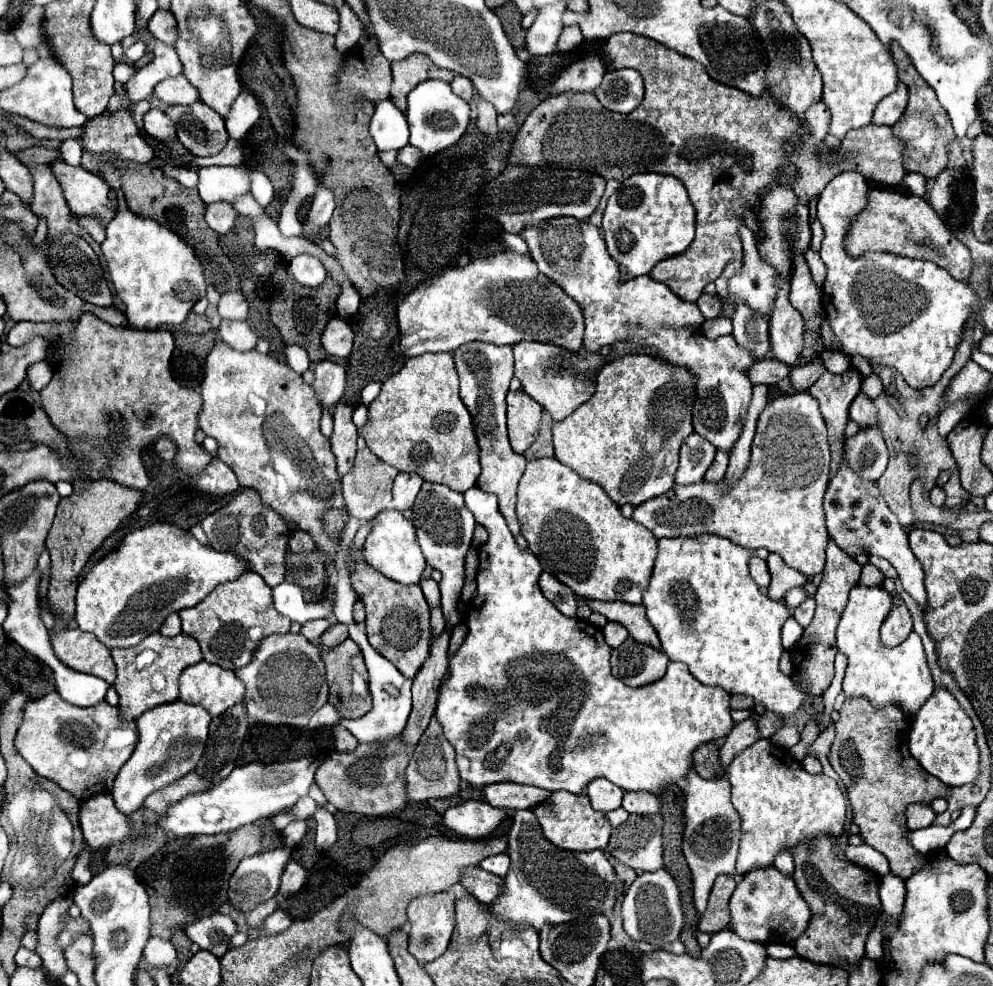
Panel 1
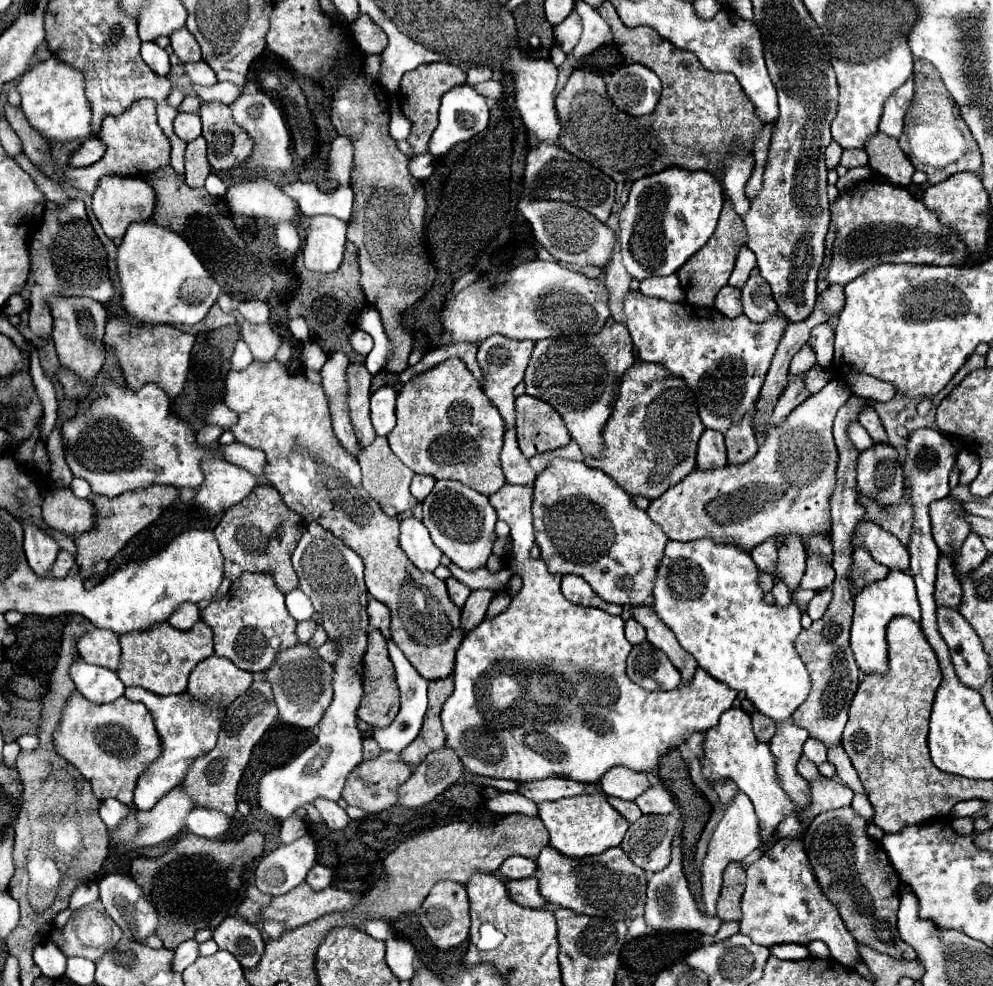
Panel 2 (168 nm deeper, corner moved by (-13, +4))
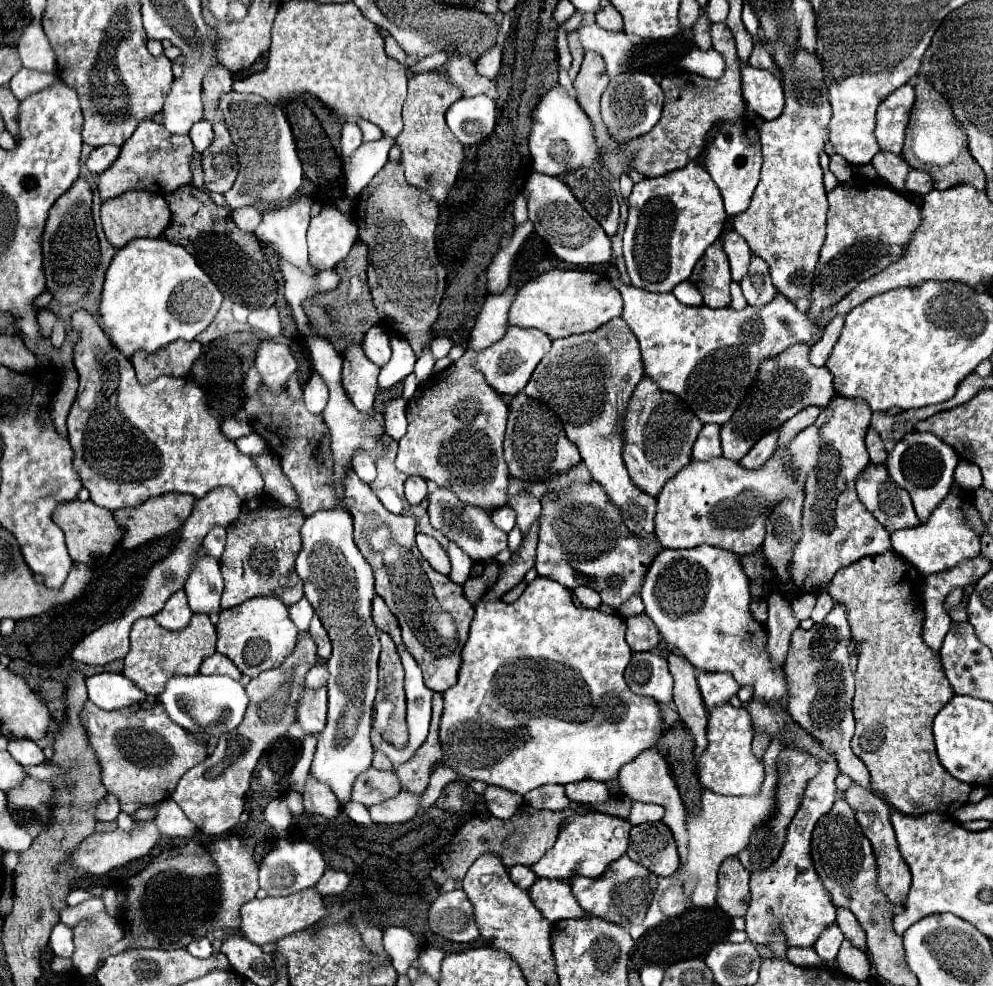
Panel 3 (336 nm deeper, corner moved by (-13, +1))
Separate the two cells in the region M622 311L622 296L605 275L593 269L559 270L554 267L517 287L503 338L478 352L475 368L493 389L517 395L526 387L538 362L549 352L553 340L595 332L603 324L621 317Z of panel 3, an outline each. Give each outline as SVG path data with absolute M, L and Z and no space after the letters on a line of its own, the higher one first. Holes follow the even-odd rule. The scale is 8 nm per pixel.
M593 269L547 270L517 287L508 312L507 327L535 328L552 340L573 334L595 332L603 324L619 318L623 299L618 289Z
M507 327L503 338L491 347L478 352L475 361L480 371L493 389L498 392L517 395L529 382L532 372L543 356L549 352L553 340L535 328Z

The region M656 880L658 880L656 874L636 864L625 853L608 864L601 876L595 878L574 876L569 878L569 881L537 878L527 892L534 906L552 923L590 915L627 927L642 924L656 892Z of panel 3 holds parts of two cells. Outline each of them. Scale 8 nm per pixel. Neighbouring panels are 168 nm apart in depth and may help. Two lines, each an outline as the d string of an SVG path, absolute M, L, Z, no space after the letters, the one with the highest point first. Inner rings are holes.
M626 853L608 864L605 872L595 878L574 876L569 878L571 894L585 912L608 922L641 925L656 892L658 876L632 861Z
M537 878L527 892L534 906L552 923L589 916L577 905L571 894L569 881Z

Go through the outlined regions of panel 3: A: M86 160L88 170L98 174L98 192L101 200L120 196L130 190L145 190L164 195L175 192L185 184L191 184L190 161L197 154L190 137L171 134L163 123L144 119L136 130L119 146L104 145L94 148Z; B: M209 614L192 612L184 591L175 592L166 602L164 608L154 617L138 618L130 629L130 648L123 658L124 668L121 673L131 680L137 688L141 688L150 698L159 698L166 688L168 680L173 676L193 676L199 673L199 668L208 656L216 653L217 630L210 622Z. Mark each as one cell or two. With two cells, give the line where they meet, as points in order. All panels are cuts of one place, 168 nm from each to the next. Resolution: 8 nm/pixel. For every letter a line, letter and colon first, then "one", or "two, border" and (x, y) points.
A: two, border (120, 147), (119, 153), (113, 162), (98, 174)
B: two, border (194, 613), (185, 627), (175, 630), (166, 629), (154, 617)

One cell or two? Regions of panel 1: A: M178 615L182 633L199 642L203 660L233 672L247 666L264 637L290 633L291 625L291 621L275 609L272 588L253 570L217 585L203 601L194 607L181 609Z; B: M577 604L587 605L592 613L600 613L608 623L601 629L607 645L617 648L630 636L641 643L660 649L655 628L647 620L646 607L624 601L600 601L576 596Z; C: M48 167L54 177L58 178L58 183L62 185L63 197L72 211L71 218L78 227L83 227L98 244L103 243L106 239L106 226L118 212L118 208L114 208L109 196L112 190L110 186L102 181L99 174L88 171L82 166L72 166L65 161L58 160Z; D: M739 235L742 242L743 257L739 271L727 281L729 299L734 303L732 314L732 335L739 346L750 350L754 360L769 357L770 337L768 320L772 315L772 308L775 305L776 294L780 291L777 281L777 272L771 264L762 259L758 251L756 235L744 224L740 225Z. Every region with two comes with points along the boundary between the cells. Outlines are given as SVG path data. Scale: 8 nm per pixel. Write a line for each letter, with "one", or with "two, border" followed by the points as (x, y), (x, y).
A: one
B: two, border (608, 621), (619, 622), (630, 635)
C: two, border (72, 213), (96, 215), (105, 226)
D: two, border (734, 306), (744, 303), (767, 320)

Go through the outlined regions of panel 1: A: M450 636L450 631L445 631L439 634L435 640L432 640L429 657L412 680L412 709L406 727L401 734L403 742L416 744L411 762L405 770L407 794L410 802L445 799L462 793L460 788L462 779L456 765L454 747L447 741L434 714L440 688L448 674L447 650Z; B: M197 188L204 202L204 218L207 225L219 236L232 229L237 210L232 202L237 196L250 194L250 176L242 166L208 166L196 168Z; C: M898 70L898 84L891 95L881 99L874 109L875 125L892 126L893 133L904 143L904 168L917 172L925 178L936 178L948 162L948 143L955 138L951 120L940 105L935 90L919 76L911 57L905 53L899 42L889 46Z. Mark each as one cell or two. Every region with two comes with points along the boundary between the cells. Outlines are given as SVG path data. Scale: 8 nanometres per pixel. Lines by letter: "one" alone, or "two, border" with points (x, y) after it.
A: two, border (434, 714), (428, 720), (428, 724), (416, 744)
B: two, border (204, 204), (217, 200), (223, 200), (231, 204)
C: two, border (898, 82), (902, 82), (906, 87), (907, 103), (902, 114), (892, 126)

